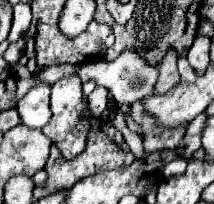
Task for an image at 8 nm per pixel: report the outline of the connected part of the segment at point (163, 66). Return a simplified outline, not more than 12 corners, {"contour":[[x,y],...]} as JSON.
{"contour":[[169,48],[159,64],[155,94],[165,94],[181,82],[177,50]]}

